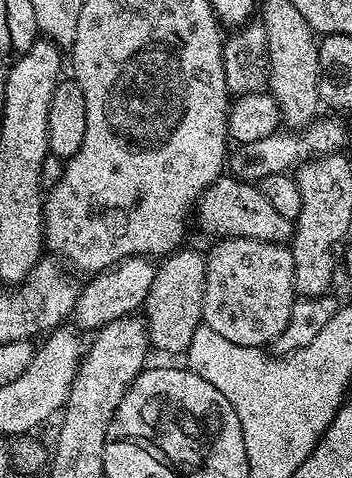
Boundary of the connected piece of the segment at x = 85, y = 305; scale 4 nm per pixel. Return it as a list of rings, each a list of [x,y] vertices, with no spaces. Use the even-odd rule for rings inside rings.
[[[135,255],[117,263],[108,271],[97,271],[87,284],[81,286],[80,295],[70,316],[71,322],[81,332],[95,333],[101,327],[110,325],[110,321],[118,321],[127,315],[135,315],[143,308],[146,297],[150,293],[150,285],[154,285],[157,264],[151,258]]]

